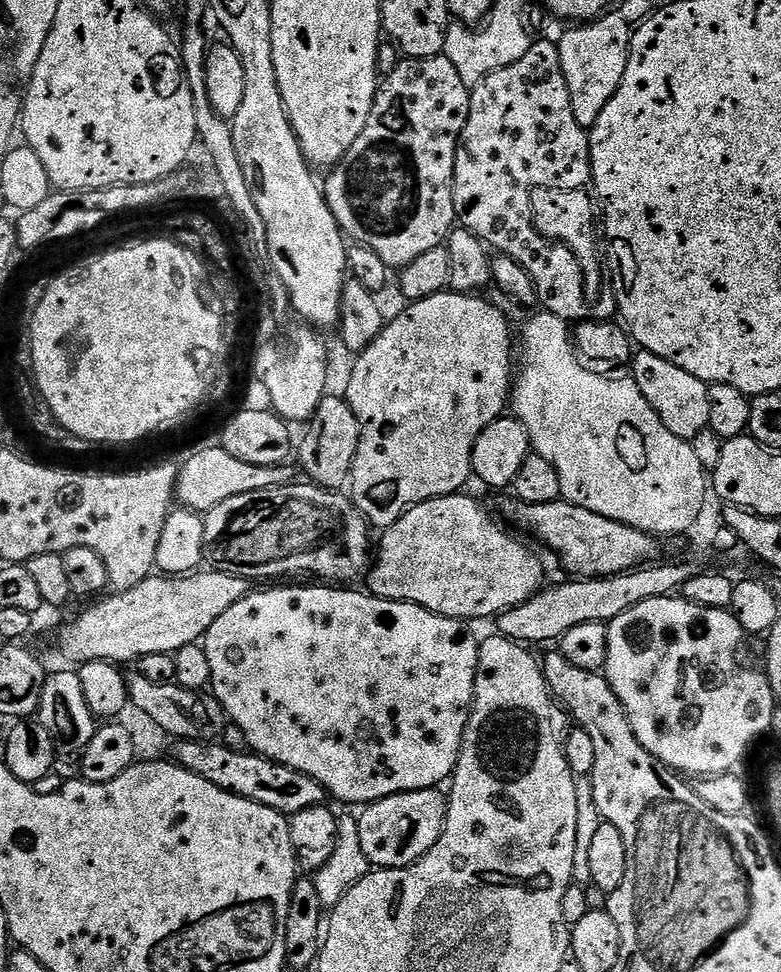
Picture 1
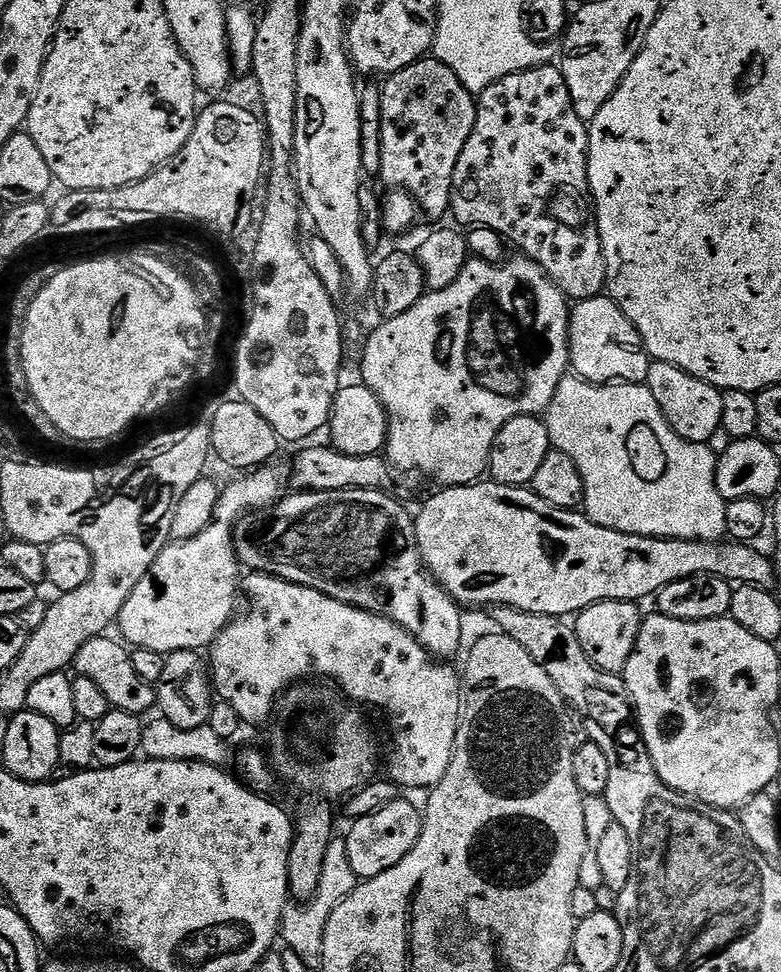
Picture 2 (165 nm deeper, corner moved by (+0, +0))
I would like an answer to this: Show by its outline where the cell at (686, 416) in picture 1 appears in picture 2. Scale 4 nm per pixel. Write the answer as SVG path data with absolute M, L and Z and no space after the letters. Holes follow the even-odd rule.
M661 360L650 364L646 383L650 394L654 394L654 402L658 402L658 410L662 410L666 422L674 430L674 434L678 434L678 438L686 438L686 442L695 444L707 444L714 430L721 427L724 397L721 389L694 378L686 370L678 370L678 366L670 366Z

